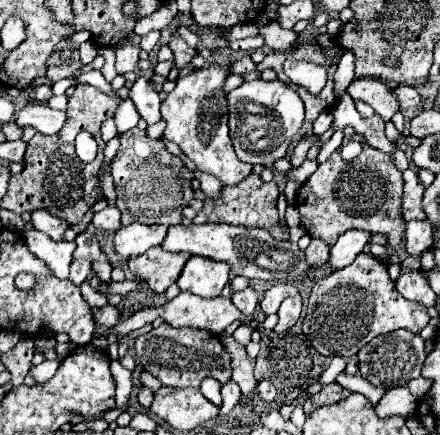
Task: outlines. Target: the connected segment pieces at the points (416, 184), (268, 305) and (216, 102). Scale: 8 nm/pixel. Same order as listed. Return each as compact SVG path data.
M406 169L404 171L404 195L402 195L402 217L404 221L412 219L424 219L424 211L420 209L424 185L418 179L416 171Z
M278 283L274 287L270 287L266 293L264 293L264 299L260 303L264 315L270 315L270 313L278 313L278 307L280 303L290 297L290 295L296 295L298 289L294 283Z
M210 63L204 69L196 69L176 81L176 87L162 101L162 119L166 121L164 139L174 141L186 157L190 157L198 171L214 175L222 185L238 185L252 173L252 165L240 161L234 153L228 137L228 115L226 115L226 93L222 91L224 79L230 75L228 67Z

